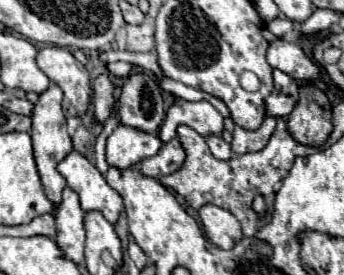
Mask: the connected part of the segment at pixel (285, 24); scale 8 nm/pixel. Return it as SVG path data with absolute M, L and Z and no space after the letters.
M277 17L277 19L267 23L267 29L271 33L287 33L287 31L291 31L291 21L285 17Z

